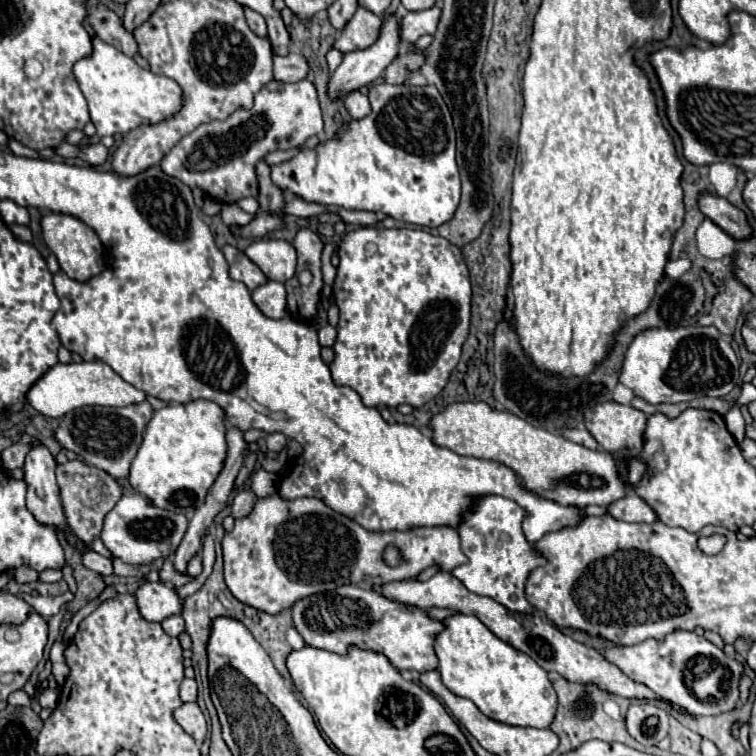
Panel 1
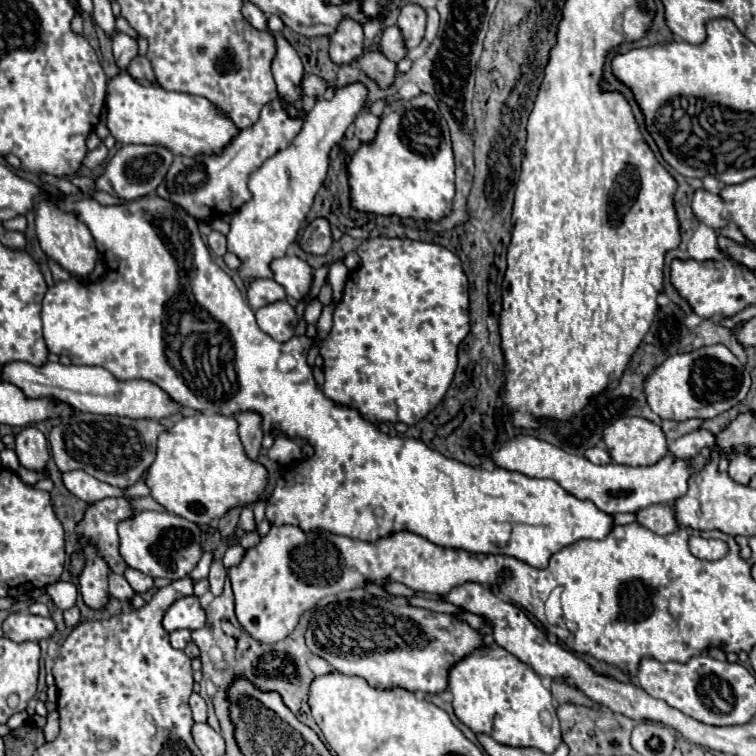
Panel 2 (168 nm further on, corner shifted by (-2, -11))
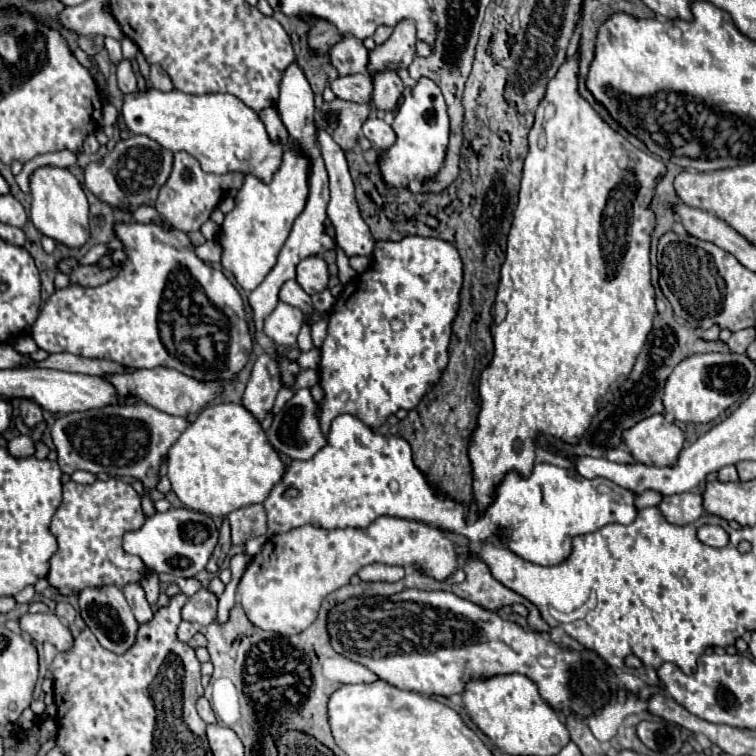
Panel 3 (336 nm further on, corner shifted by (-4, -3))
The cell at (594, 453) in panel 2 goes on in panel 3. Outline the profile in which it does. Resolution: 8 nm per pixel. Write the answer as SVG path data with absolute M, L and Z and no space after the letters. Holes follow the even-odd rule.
M624 447L614 449L614 451L608 451L608 453L606 453L606 459L608 459L608 461L614 461L614 463L624 463L624 465L628 465L628 463L636 463L634 457L630 455L630 451L624 449Z

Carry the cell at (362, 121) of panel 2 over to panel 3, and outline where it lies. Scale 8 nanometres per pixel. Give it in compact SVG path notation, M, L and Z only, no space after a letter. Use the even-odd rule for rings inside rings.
M368 117L362 125L362 131L380 151L388 151L390 145L396 141L394 129L384 119L378 119L378 117Z

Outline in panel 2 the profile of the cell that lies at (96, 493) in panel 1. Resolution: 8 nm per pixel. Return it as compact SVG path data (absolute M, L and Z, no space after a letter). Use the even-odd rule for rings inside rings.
M92 543L84 547L84 559L84 569L80 573L80 593L88 607L102 609L108 601L108 563L98 555L98 547Z

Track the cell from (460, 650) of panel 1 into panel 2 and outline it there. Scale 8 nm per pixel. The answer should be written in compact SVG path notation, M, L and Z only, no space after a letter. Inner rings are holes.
M482 643L454 663L448 673L448 689L454 695L456 717L474 733L486 733L502 745L536 747L544 753L552 753L562 741L552 695L542 679L496 643Z

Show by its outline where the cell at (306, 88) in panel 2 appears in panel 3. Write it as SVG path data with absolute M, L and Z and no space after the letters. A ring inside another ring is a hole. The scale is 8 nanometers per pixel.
M346 75L346 77L336 77L330 83L332 91L336 97L344 101L354 101L354 103L368 103L372 99L372 79L366 75Z

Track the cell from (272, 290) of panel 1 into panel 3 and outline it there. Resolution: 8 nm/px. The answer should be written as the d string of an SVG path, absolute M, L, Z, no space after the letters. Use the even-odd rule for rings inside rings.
M280 301L276 309L266 317L264 333L278 347L290 347L290 345L296 345L296 337L300 333L302 323L304 323L304 313L298 311L298 307L292 307Z

